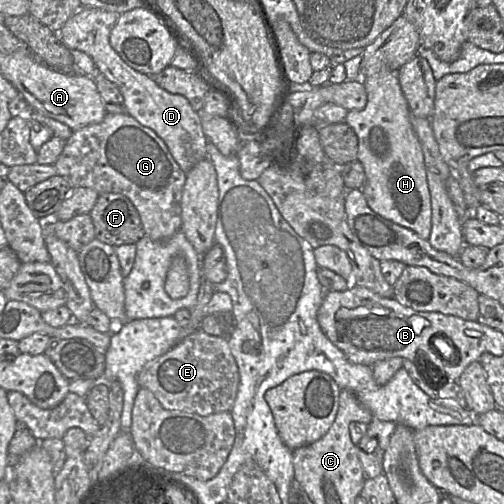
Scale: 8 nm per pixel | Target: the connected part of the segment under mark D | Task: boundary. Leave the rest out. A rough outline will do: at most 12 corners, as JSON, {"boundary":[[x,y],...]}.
{"boundary":[[82,6],[59,30],[114,83],[126,113],[187,173],[207,157],[182,95],[127,65],[110,44],[121,14]]}

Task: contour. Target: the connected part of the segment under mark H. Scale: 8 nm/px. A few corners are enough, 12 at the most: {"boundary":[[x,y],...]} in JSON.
{"boundary":[[398,71],[364,77],[361,191],[375,213],[428,240],[424,154]]}

